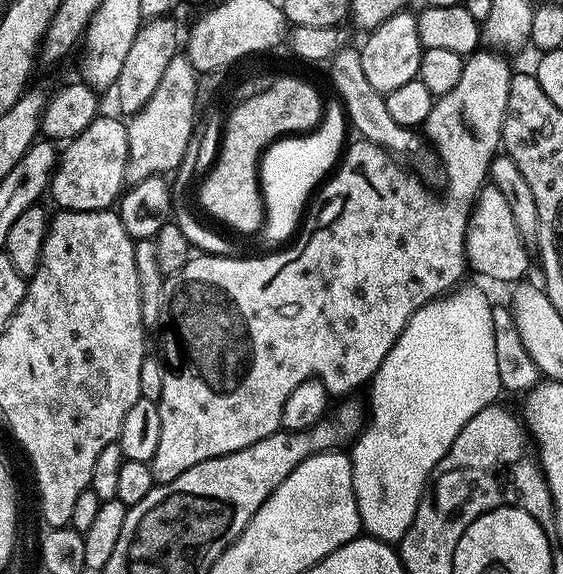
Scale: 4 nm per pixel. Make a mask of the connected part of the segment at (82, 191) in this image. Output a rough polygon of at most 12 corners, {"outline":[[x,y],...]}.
{"outline":[[100,114],[63,145],[57,209],[103,212],[128,179],[127,123]]}

